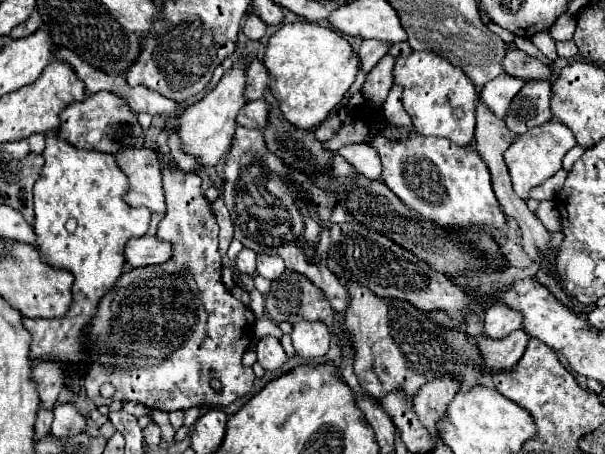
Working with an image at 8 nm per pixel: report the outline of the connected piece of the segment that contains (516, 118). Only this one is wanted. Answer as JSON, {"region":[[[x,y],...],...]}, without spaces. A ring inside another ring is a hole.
{"region":[[[528,81],[512,99],[506,125],[512,133],[526,133],[532,127],[544,125],[552,119],[550,111],[552,89],[548,81]]]}

